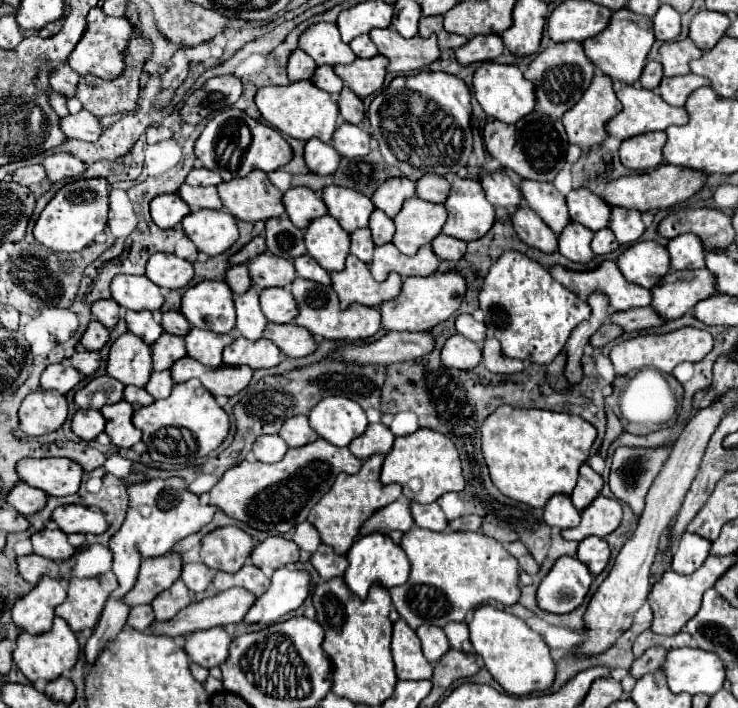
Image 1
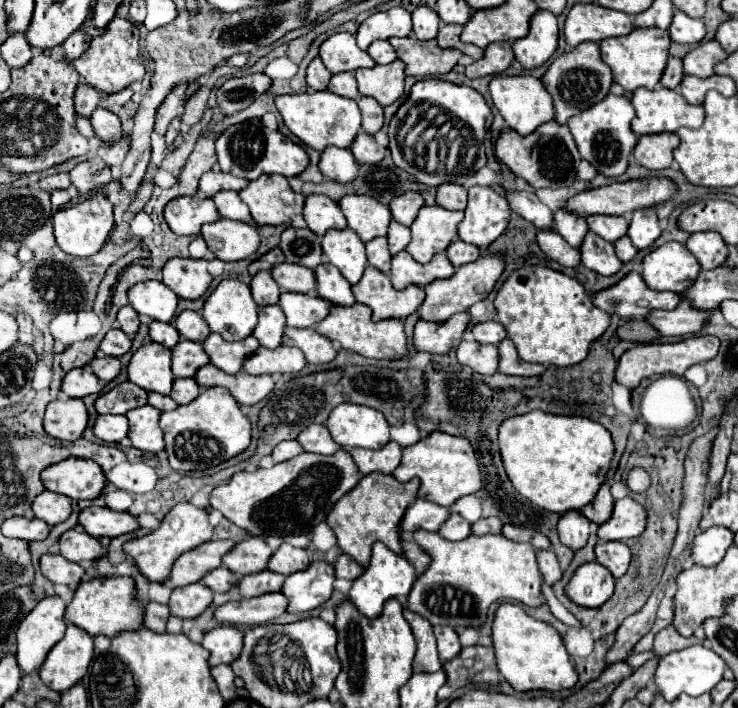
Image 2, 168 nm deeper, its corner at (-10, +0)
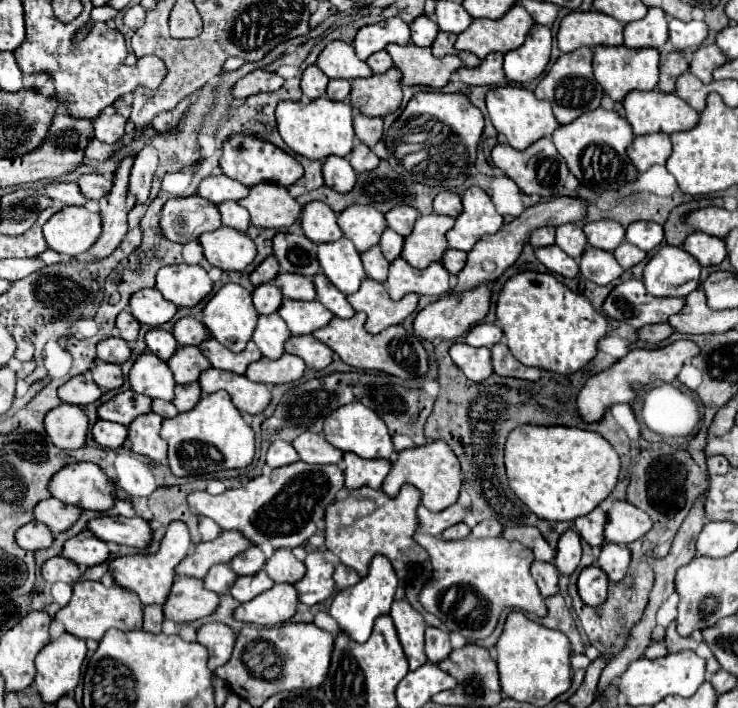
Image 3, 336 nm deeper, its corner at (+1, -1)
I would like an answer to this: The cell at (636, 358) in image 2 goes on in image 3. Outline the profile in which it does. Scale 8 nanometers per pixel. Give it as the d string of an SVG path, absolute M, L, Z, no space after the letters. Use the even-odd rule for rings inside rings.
M677 340L665 348L655 348L655 350L631 350L625 358L615 362L611 368L591 376L585 386L581 388L581 394L577 394L577 412L583 418L583 422L601 422L605 412L613 404L631 404L637 396L635 384L647 386L657 380L661 382L673 382L677 374L681 372L683 364L689 362L699 354L699 346L695 346L689 340Z

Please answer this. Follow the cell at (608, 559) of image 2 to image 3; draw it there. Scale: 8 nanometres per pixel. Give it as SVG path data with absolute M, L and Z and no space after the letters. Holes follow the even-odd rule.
M605 542L597 564L599 564L599 568L603 568L603 572L609 576L611 582L621 582L627 574L629 558L631 558L631 554L629 554L627 546Z

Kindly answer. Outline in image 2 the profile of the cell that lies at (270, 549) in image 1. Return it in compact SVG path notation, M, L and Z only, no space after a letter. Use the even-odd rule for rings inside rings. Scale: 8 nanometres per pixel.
M282 543L268 561L268 569L274 573L282 573L282 575L302 571L308 565L310 565L310 559L306 555L306 549L294 547L290 543Z

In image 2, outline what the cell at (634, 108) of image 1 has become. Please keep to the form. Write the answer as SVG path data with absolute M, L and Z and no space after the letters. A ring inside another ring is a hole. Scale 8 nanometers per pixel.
M636 89L632 95L636 117L632 131L636 135L650 135L660 131L678 131L680 127L700 129L704 123L704 109L690 105L676 89Z

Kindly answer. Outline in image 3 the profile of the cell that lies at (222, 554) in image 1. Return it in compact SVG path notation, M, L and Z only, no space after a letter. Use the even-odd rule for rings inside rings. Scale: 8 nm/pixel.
M251 546L243 554L235 556L229 564L237 572L237 576L251 576L251 574L257 574L265 566L265 554L261 552L259 546Z

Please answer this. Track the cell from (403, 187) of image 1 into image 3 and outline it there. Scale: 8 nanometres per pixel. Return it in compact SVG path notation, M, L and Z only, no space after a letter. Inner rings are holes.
M397 206L385 214L385 220L391 230L395 230L401 236L409 236L413 230L415 220L419 218L419 212L411 206Z

